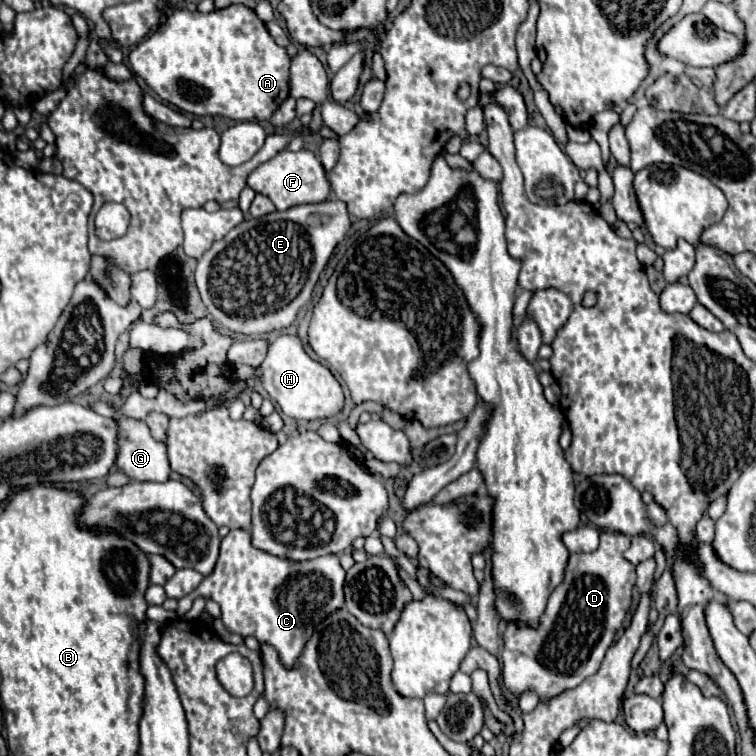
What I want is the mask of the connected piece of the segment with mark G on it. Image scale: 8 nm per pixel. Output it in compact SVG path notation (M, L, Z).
M114 416L114 422L118 426L118 456L116 456L116 468L120 474L128 476L130 480L150 480L150 482L164 482L170 478L172 470L166 456L166 444L152 438L148 432L148 426L142 420L128 418L128 416Z

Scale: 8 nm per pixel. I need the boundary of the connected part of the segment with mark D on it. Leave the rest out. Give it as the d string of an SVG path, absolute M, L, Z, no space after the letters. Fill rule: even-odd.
M600 532L600 546L594 552L570 554L564 580L550 594L538 626L506 624L500 652L504 690L516 696L532 690L540 702L546 702L564 690L576 688L600 668L604 652L616 640L632 604L636 566L622 556L628 544L630 538L620 532Z

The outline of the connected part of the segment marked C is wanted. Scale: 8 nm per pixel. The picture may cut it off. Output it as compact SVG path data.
M230 530L230 534L220 544L220 558L214 572L200 582L194 594L202 594L220 604L220 620L230 634L240 634L242 638L254 636L258 642L268 644L278 652L284 668L294 668L300 652L304 652L308 636L312 636L316 628L316 622L324 620L324 616L330 616L332 612L336 612L336 608L344 606L344 568L340 566L336 554L304 562L292 562L272 556L252 544L250 532Z

